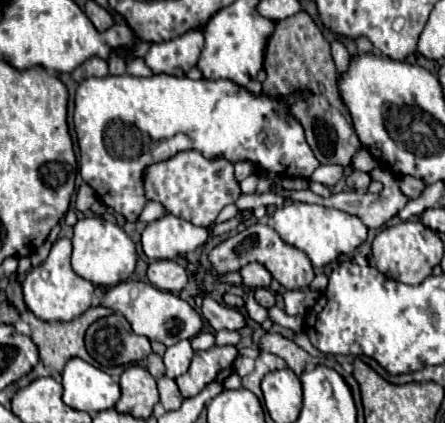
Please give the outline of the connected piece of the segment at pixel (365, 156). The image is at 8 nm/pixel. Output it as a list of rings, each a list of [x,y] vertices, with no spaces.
[[[362,148],[362,150],[358,150],[358,152],[356,152],[356,156],[354,156],[352,164],[354,164],[354,168],[356,168],[356,170],[362,170],[362,172],[372,172],[372,170],[378,166],[376,158],[374,158],[366,148]]]

